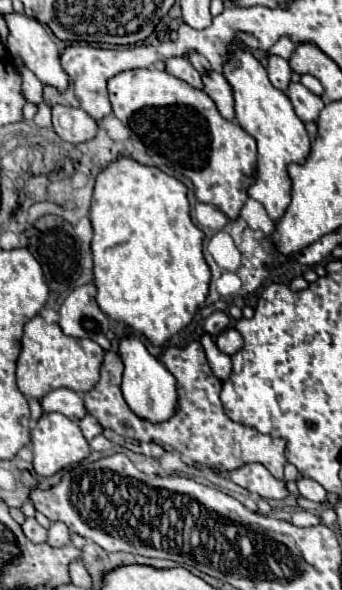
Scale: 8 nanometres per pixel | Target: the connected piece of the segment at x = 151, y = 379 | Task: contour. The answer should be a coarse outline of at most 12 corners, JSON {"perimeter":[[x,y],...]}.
{"perimeter":[[138,336],[118,344],[122,394],[146,420],[176,410],[176,380]]}

